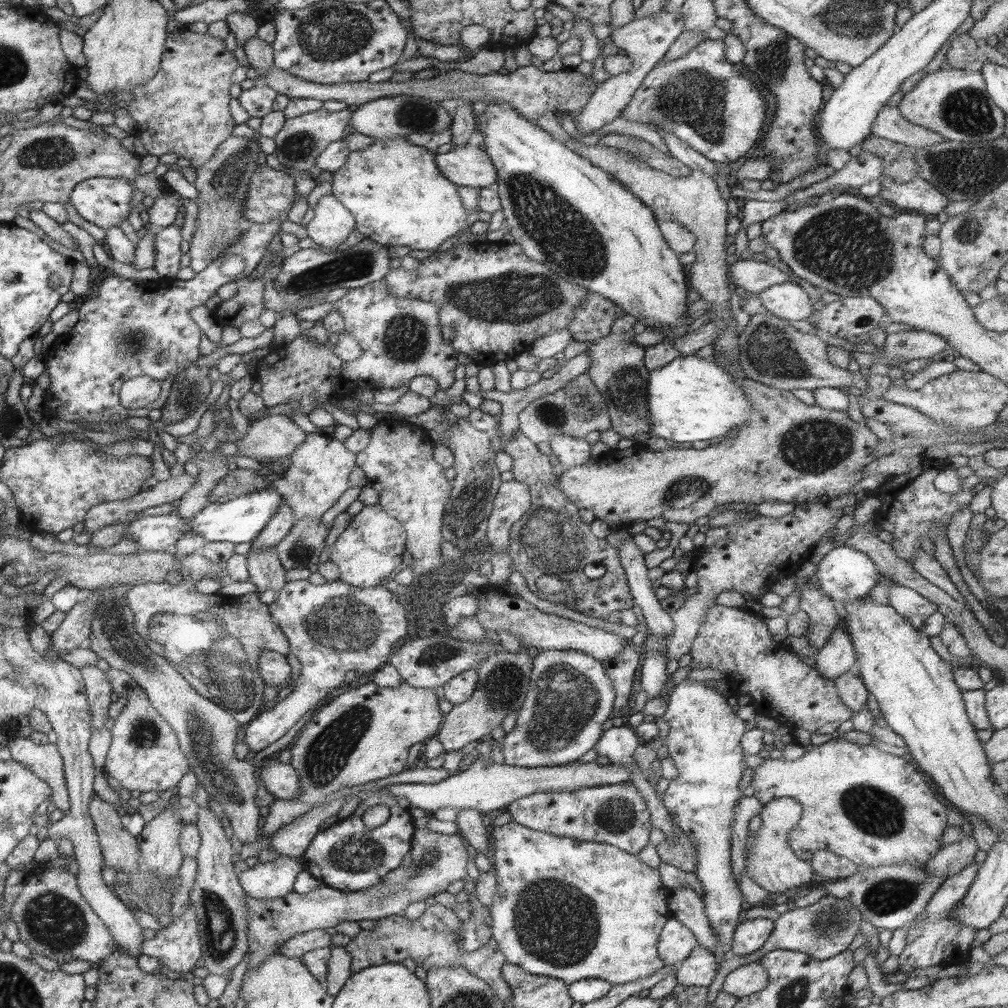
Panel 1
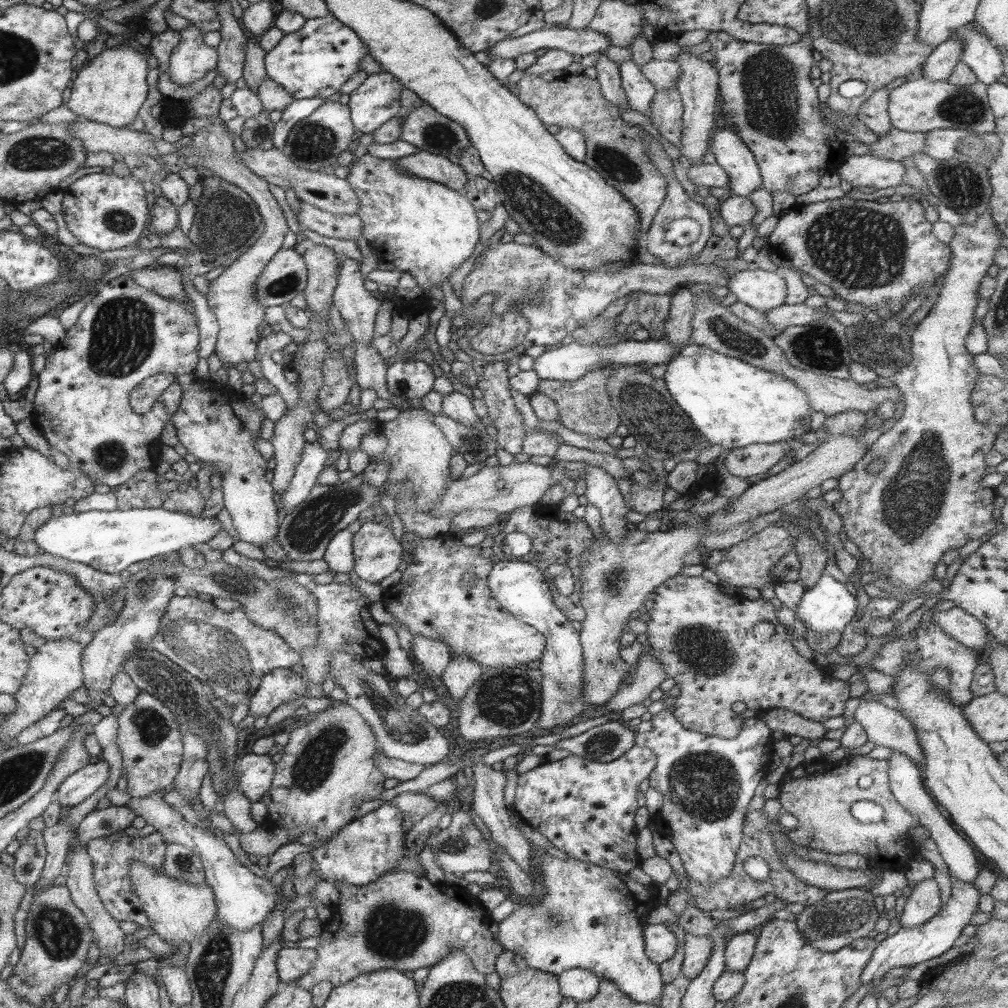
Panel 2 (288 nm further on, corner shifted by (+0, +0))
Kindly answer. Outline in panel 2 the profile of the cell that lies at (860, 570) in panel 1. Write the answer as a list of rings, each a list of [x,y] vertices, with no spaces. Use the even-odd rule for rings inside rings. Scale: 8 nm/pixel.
[[[823,574],[813,588],[805,590],[797,608],[797,618],[815,632],[843,632],[855,616],[855,610],[857,600],[847,592],[845,584]]]

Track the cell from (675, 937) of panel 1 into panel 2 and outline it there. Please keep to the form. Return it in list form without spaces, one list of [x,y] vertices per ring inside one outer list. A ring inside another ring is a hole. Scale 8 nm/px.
[[[649,924],[643,930],[643,942],[645,942],[645,954],[651,962],[657,966],[661,962],[667,962],[677,952],[679,940],[675,934],[667,928],[667,924]]]

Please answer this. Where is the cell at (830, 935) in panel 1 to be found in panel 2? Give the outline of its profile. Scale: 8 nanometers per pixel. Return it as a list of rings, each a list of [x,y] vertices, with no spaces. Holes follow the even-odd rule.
[[[867,888],[827,892],[823,900],[815,902],[813,906],[807,906],[795,918],[793,924],[807,944],[811,944],[821,952],[835,954],[837,950],[843,950],[845,946],[849,946],[855,938],[867,938],[867,934],[875,930],[875,924],[879,920],[877,906],[879,906],[879,900]]]

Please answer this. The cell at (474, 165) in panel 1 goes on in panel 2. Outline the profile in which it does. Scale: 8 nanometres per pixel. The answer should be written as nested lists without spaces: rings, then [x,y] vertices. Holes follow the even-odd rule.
[[[415,152],[411,156],[405,156],[397,160],[403,166],[403,172],[415,178],[425,178],[431,182],[439,182],[443,186],[449,186],[451,190],[461,190],[465,188],[469,176],[459,168],[459,164],[449,162],[441,154],[433,152]]]

